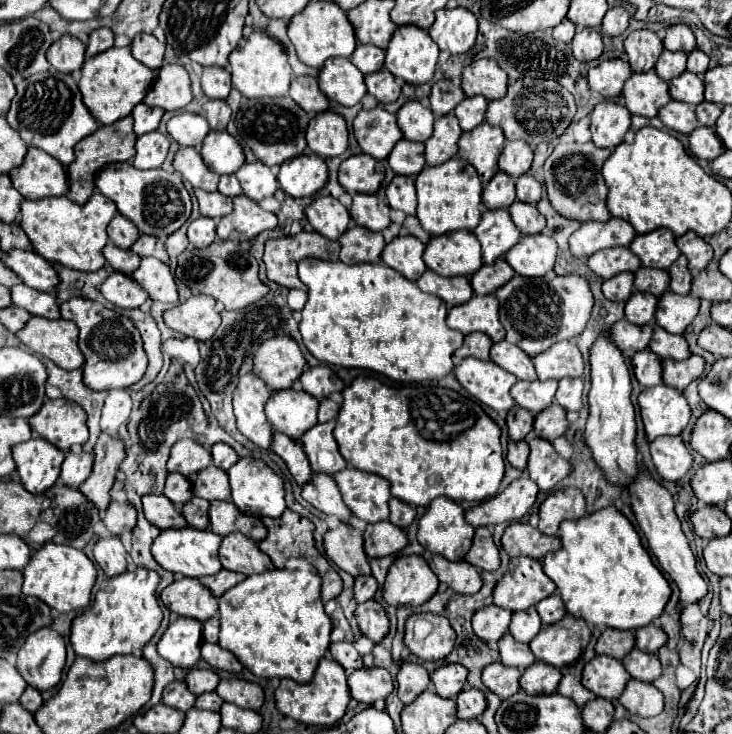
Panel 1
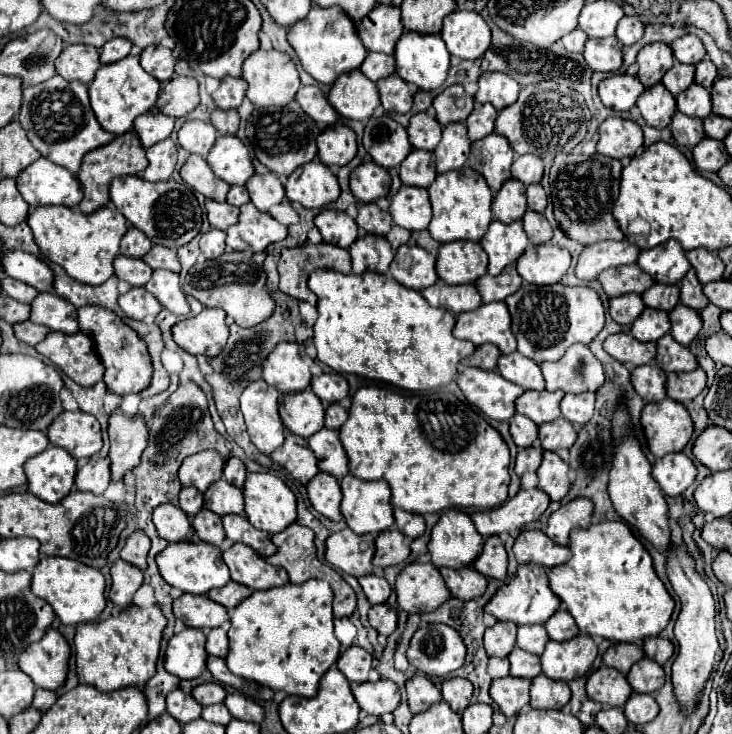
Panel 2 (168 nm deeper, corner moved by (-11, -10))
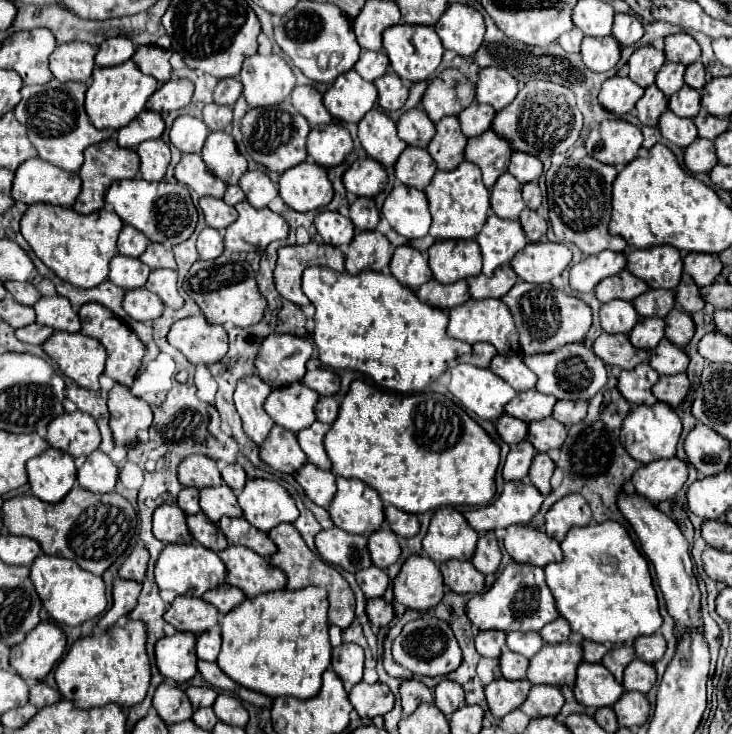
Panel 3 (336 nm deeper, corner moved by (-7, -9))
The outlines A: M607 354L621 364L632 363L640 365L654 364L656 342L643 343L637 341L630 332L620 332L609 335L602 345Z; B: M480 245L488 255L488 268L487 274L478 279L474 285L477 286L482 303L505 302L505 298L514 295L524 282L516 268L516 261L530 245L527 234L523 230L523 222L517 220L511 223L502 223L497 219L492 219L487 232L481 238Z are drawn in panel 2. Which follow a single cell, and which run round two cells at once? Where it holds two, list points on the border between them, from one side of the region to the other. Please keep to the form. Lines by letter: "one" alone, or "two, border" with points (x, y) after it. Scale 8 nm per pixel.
A: one
B: two, border (515, 264), (511, 263), (498, 274), (487, 274)

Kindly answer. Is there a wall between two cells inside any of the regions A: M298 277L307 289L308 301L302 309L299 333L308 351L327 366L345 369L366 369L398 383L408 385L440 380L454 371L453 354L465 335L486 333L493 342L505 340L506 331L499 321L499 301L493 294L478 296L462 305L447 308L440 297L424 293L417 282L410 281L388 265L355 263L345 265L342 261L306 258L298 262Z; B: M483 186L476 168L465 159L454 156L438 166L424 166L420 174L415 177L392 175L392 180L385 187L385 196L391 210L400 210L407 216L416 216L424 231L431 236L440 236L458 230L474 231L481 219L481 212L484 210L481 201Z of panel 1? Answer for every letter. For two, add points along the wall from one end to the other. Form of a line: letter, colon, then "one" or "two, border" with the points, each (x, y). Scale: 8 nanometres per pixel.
A: two, border (449, 308), (446, 312), (445, 322), (451, 328), (459, 330), (464, 336)
B: two, border (414, 177), (414, 188), (416, 191), (415, 215)

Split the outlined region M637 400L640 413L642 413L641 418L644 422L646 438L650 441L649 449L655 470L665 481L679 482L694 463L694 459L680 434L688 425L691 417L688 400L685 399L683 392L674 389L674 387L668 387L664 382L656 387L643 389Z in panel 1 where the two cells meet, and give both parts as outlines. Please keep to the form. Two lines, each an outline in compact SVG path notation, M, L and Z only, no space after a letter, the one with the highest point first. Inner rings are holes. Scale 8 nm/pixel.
M664 382L643 389L637 400L646 438L650 442L662 436L681 435L690 421L691 410L683 392Z
M667 435L650 442L655 470L665 481L679 482L693 466L694 459L682 439L681 435Z

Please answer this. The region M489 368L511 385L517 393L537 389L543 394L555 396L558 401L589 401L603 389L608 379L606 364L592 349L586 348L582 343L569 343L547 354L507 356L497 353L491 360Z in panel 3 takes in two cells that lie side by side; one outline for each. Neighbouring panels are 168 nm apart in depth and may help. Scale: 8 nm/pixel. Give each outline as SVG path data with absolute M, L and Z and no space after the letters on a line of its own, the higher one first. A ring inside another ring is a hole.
M569 343L563 348L547 354L523 356L527 367L537 375L535 389L543 394L555 396L557 400L585 400L598 394L608 379L606 364L595 355L592 349L582 343Z
M497 353L491 360L489 368L511 385L517 393L535 389L537 384L537 375L527 367L523 355L507 356Z

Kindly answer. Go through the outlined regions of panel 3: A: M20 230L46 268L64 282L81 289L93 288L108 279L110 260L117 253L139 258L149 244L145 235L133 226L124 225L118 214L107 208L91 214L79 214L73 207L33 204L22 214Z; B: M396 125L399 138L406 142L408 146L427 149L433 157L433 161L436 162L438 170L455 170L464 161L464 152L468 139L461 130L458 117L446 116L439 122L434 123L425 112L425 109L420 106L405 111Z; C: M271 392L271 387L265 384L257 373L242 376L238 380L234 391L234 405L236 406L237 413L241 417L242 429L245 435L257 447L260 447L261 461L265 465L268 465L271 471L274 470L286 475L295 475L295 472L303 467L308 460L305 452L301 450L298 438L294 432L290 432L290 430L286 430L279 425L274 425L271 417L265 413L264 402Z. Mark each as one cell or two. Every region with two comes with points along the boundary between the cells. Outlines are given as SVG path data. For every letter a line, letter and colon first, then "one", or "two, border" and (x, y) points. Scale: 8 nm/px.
A: two, border (123, 224), (115, 242), (117, 252)
B: two, border (435, 123), (435, 133), (426, 146), (427, 148)
C: two, border (273, 424), (267, 436), (260, 447)

